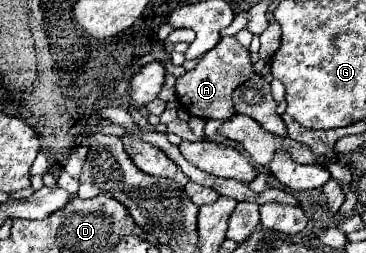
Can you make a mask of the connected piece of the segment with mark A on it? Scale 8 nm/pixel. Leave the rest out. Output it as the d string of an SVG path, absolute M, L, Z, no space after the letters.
M224 37L214 49L210 49L202 61L196 65L196 69L186 71L182 77L176 79L174 91L180 99L178 103L182 109L190 115L196 115L202 119L230 119L234 115L234 103L232 103L232 91L252 77L252 61L248 49L244 49L234 37Z

